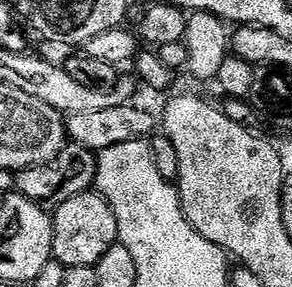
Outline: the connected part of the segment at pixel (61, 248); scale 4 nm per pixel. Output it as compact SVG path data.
M94 190L82 191L58 204L54 208L51 220L53 229L53 245L51 254L54 262L62 263L68 267L94 267L105 257L112 245L120 242L119 222L115 211L111 208L111 202L103 198Z

